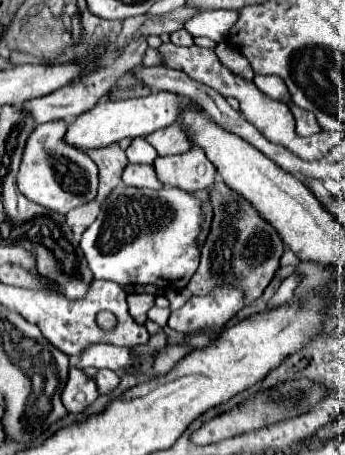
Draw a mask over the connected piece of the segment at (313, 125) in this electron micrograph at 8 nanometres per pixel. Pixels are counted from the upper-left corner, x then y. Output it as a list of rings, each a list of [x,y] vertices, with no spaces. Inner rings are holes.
[[[290,102],[290,108],[292,108],[294,120],[296,120],[296,134],[298,136],[312,136],[312,134],[320,132],[320,126],[318,126],[314,114],[310,114],[308,110],[302,110],[302,108],[294,106],[292,102]]]

